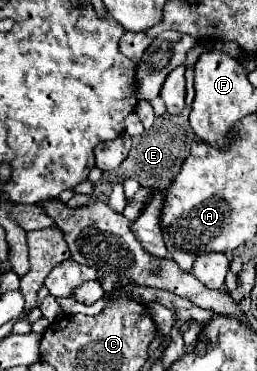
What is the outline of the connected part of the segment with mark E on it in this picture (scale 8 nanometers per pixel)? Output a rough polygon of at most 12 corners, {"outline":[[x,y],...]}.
{"outline":[[157,117],[129,157],[95,183],[107,201],[129,177],[163,189],[195,143],[187,117]]}

